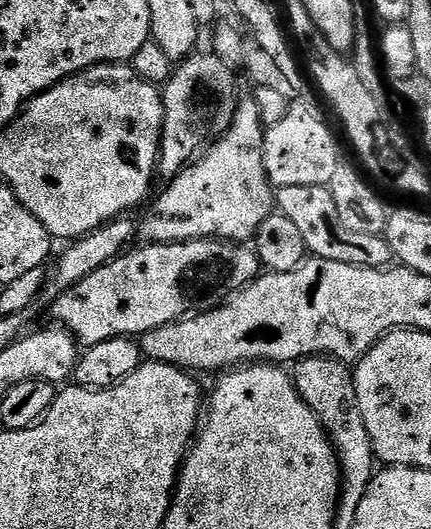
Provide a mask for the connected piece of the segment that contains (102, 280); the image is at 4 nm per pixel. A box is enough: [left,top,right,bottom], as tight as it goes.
[51,240,263,348]

